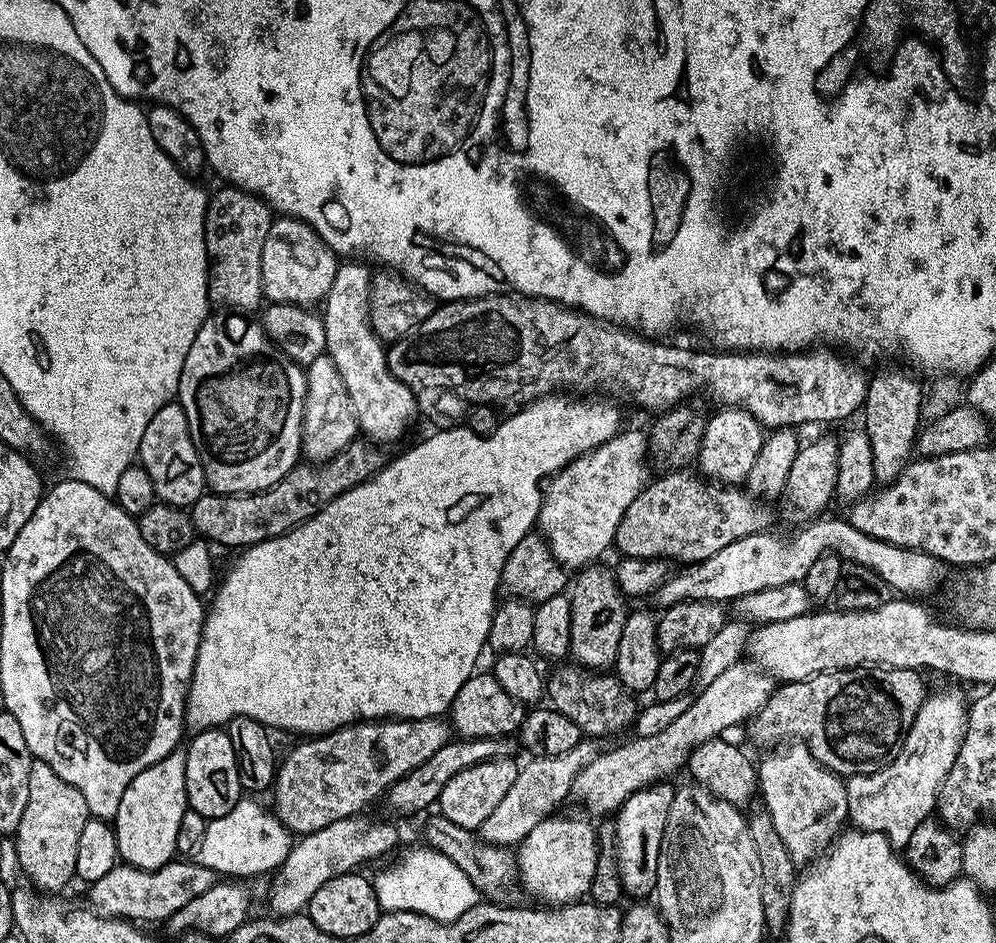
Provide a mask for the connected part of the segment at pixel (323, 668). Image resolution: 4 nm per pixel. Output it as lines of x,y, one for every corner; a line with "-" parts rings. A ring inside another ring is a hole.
568,394
541,396
539,400
505,415
508,417
489,436
479,436
472,428
460,428
464,426
445,427
448,428
445,432
436,432
421,444
406,449
393,464
392,461
385,463
383,470
334,498
306,522
278,538
243,549
232,569
225,574
224,581
221,584
219,581
211,597
212,604
210,600
206,608
198,658
194,662
192,680
188,683
185,725
192,730
218,728
227,725
235,716
245,716
254,718
269,730
281,728
284,732
297,732
297,737
311,738
336,732
357,722
443,717
452,707
454,694
458,694
458,690
462,690
464,683
477,671
476,663
480,660
480,651
485,651
492,614
498,603
496,592
500,588
502,566
506,566
510,550
514,550
514,546
533,531
540,519
542,482
621,431
619,406
608,400
592,399
596,398
573,398

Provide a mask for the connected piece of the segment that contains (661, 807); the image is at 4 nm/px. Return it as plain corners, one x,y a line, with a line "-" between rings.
668,782
652,784
641,792
635,792
621,806
616,822
616,853
620,886
632,898
648,898
653,895
658,878
658,854
662,846
662,834
670,806
674,802
676,788

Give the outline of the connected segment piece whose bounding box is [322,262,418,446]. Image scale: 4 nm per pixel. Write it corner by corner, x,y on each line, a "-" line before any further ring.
344,262
336,269
336,277
328,291
328,297
322,301
322,315
326,326
326,354
338,366
342,382
346,382
346,394
350,394
352,409
356,415
357,429
377,446
389,446
400,440
408,432
408,427
418,417
414,394
394,374
388,370
388,353
385,345
374,334
368,321
368,295
374,275
373,269
364,262

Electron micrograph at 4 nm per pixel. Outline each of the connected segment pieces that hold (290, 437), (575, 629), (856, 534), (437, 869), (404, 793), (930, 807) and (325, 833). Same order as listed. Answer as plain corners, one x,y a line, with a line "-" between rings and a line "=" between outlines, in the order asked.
212,314
198,330
190,354
186,354
186,362
182,362
178,403
186,414
190,438
200,451
204,479
211,491
225,494
261,492
288,475
301,459
305,369
289,359
275,360
272,357
275,352
278,352
277,345
268,339
264,327
255,319
244,314
=
603,563
589,564
581,568
571,577
570,587
566,595
570,602
570,646
568,651
571,659
582,668
595,670
597,673
607,673
615,669
618,658
618,641
622,638
622,626
626,626
630,608
626,606
626,597
616,582
615,571
611,567
603,568
=
828,515
805,523
808,524
805,528
798,529
785,540
780,536
771,536
768,530
738,538
738,542
730,542
730,546
722,546
718,554
710,554
710,558
683,567
677,576
676,573
669,575
667,582
654,594
654,600
660,603
661,609
687,600
733,602
755,591
803,582
806,570
810,570
814,561
827,552
833,552
841,561
858,563
874,570
892,587
893,593
907,594
912,598
932,591
943,578
946,568
936,557
916,548
899,548
890,542
882,542
870,534
862,534
862,530
855,528
846,518
840,517
839,520
=
427,846
419,847
408,851
396,864
384,869
373,879
373,888
381,911
422,913
444,923
457,920
466,910
472,909
480,902
477,888
470,882
469,876
441,852
=
507,736
478,738
477,740
449,739
448,744
442,746
442,750
438,750
438,754
430,754
430,758
426,758
426,762
422,762
422,766
414,766
414,770
410,770
410,774
398,778
388,789
386,801
388,800
389,806
398,815
412,816
415,812
430,807
431,804
433,807
439,801
442,786
446,786
446,782
450,782
450,778
454,778
454,774
458,774
475,764
481,764
484,760
515,757
516,750
518,751
517,741
=
944,688
933,696
931,693
918,710
918,718
914,718
914,726
910,726
894,762
865,776
847,777
848,820
856,823
853,825
859,831
882,832
893,848
907,849
910,834
936,812
940,787
958,758
964,731
968,728
969,707
969,701
964,701
956,688
=
367,815
347,816
338,822
330,822
322,830
300,836
287,855
286,862
277,869
270,888
268,902
275,917
299,915
308,907
310,898
335,876
355,872
361,866
376,860
396,844
396,828
384,820
367,820

